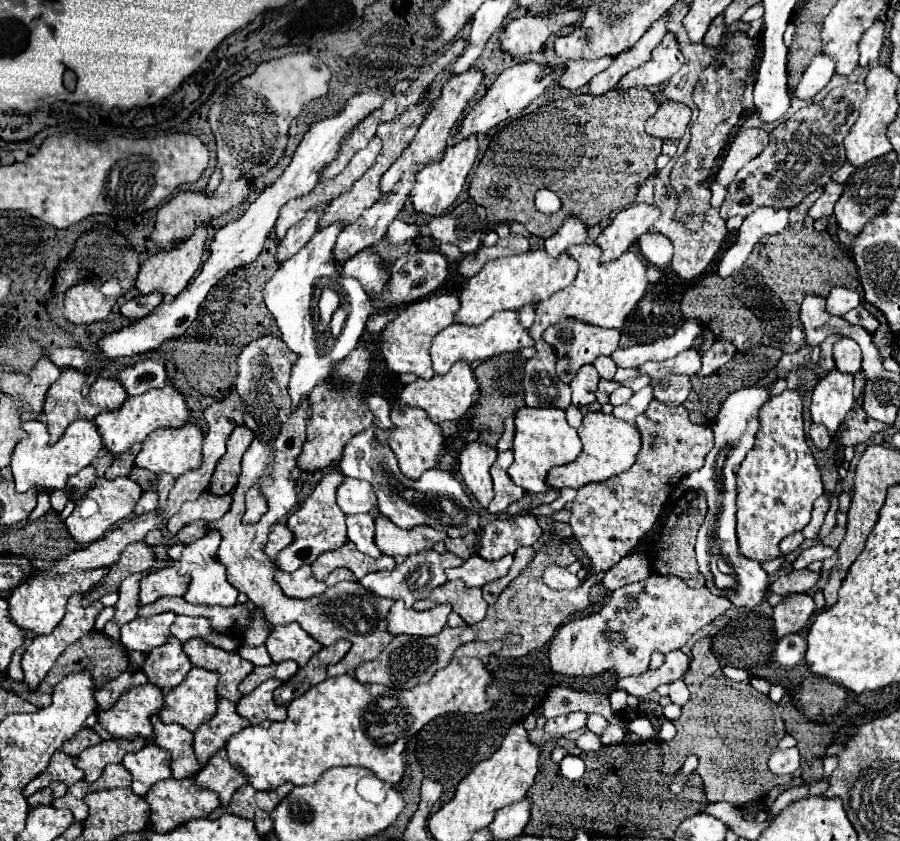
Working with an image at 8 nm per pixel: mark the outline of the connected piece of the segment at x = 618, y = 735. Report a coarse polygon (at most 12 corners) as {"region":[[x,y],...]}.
{"region":[[609,723],[601,741],[605,745],[621,743],[625,733],[619,725]]}

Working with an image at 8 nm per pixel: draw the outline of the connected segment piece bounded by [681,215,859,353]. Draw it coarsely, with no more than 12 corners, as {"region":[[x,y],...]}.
{"region":[[807,215],[737,275],[683,295],[737,351],[797,345],[805,295],[859,287],[849,251]]}

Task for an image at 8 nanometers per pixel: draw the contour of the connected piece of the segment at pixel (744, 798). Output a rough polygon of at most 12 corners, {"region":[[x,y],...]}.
{"region":[[693,645],[691,699],[661,773],[699,757],[707,801],[741,807],[791,781],[767,771],[777,705]]}

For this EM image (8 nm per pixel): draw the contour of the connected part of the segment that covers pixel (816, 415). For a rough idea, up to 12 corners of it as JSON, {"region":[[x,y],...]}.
{"region":[[833,369],[813,391],[811,419],[835,435],[853,403],[853,375]]}

